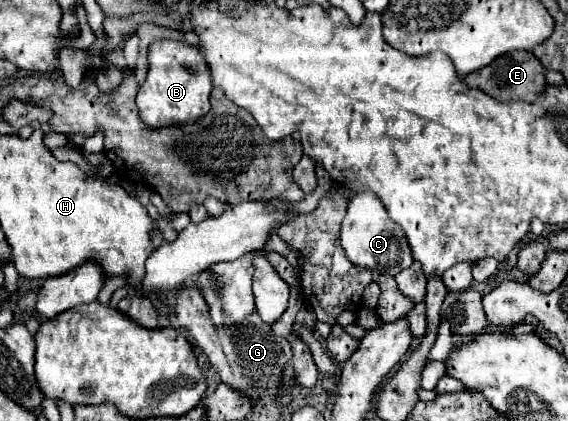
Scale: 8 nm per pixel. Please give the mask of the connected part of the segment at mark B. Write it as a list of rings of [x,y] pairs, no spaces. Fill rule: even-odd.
[[[159,39],[153,41],[147,49],[147,63],[149,63],[149,71],[145,83],[137,93],[137,107],[141,119],[149,127],[195,123],[211,109],[209,105],[209,93],[213,89],[211,73],[207,71],[203,53],[197,47],[171,39]]]

